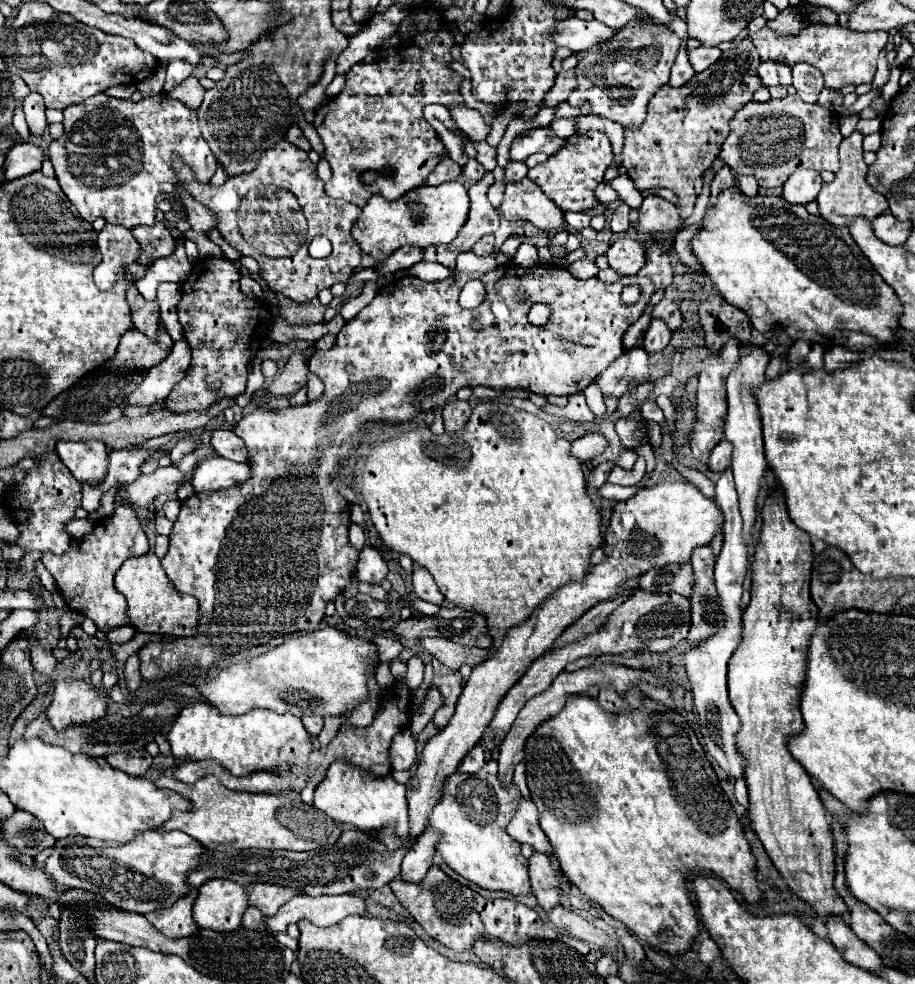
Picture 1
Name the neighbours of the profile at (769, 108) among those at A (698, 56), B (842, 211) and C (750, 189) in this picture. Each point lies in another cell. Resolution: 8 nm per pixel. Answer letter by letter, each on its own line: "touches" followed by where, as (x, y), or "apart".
A: apart
B: touches (838, 156)
C: touches (751, 175)

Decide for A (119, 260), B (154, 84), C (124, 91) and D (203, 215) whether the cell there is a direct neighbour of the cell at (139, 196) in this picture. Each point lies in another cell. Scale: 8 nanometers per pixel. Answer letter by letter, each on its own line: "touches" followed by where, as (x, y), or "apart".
A: touches (119, 224)
B: touches (153, 94)
C: touches (114, 97)
D: touches (174, 187)

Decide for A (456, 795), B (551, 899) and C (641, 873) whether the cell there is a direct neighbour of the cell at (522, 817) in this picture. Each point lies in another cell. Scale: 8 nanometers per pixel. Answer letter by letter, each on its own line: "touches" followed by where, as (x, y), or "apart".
A: touches (509, 823)
B: touches (543, 852)
C: touches (541, 827)

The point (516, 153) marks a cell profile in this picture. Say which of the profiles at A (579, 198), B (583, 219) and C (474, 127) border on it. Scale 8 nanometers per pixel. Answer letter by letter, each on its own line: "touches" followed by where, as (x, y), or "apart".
A: touches (558, 150)
B: apart
C: apart

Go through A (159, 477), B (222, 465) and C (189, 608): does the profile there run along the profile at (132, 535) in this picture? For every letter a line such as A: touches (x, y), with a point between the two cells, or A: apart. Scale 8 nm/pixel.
A: touches (128, 503)
B: apart
C: touches (118, 590)

